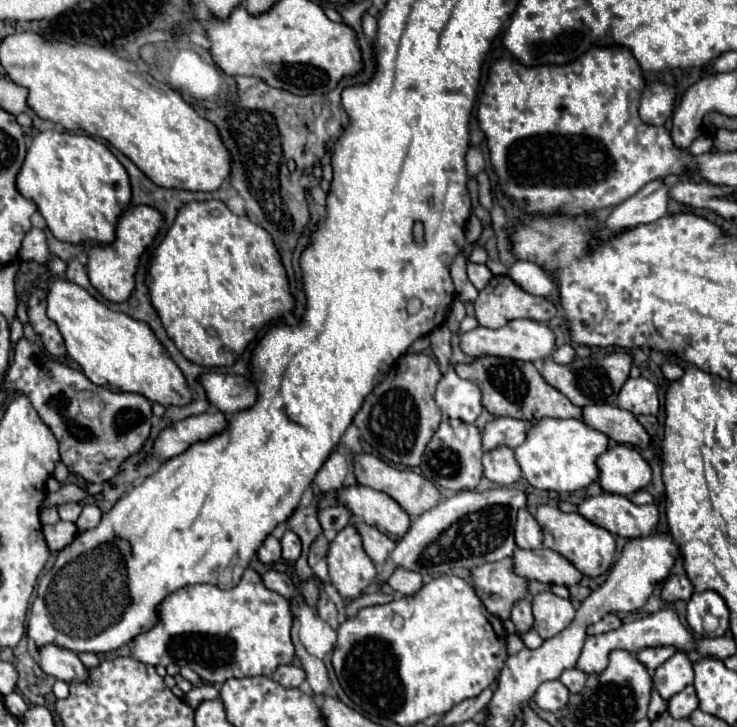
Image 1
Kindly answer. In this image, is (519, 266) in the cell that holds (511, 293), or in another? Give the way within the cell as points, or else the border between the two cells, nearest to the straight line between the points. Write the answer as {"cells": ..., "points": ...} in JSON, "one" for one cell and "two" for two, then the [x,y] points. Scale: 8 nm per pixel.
{"cells":"two","points":[[508,274],[519,286],[521,286],[522,289],[524,289],[524,291],[527,291],[532,295],[539,295],[540,297],[550,298]]}

